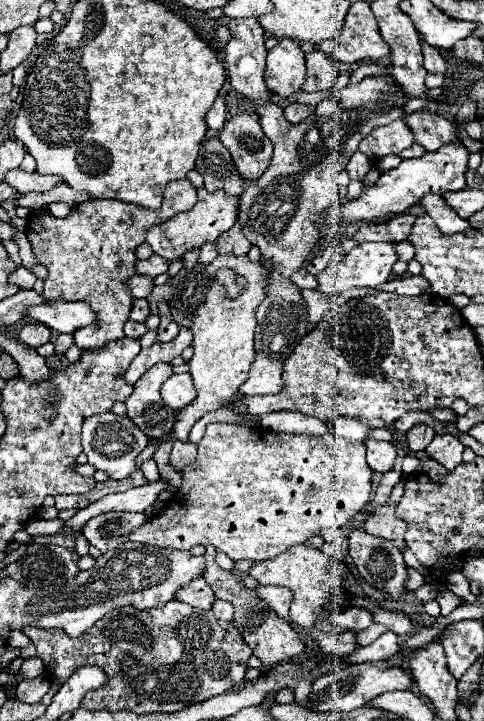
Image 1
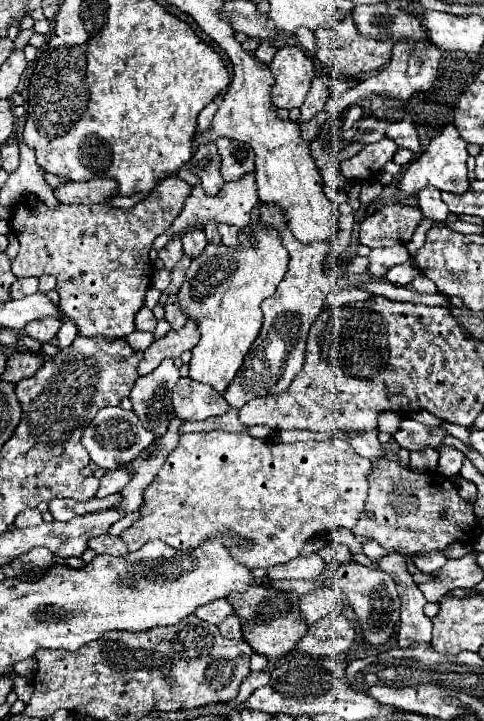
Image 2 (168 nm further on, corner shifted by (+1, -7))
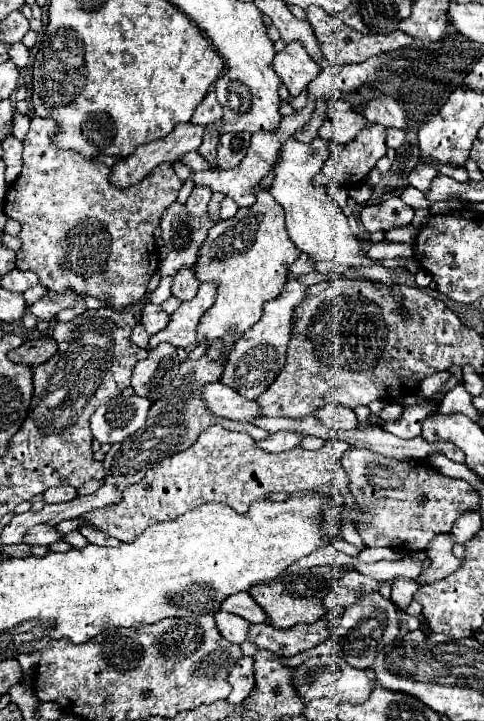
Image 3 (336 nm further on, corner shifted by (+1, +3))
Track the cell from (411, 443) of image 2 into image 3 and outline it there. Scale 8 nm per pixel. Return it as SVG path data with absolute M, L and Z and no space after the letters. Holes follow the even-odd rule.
M388 403L388 405L382 409L380 419L382 419L382 421L396 421L396 419L402 417L402 411L404 411L402 405L398 405L398 403Z

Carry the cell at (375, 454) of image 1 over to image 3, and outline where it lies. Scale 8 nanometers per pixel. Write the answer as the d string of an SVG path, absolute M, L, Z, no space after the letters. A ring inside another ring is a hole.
M326 405L322 411L316 413L316 417L332 427L332 429L340 429L340 431L350 431L350 429L358 429L358 417L354 415L352 409L348 407L340 407L340 405Z

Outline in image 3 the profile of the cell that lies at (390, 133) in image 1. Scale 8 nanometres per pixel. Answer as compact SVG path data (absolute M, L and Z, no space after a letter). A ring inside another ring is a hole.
M370 125L346 143L340 153L330 155L324 161L318 181L322 181L322 185L336 183L342 187L354 187L362 183L370 169L374 169L376 161L386 155L386 149L386 127Z

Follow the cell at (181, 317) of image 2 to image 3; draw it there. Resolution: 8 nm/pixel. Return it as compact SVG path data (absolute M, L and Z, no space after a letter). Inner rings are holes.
M182 269L174 275L172 295L180 301L190 301L190 299L194 299L198 287L200 287L200 283L194 281L194 269Z

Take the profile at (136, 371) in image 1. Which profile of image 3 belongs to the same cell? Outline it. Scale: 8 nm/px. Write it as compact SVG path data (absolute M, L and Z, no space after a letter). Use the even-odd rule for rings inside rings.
M202 283L196 297L192 301L182 303L172 315L170 323L160 331L150 335L148 349L156 349L160 343L170 343L174 347L186 347L196 341L196 327L206 309L214 303L214 293L216 285L214 283Z

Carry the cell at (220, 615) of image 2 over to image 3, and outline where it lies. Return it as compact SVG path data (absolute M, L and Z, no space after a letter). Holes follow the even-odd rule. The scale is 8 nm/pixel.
M234 593L230 597L226 597L220 607L220 611L228 611L228 613L234 613L234 615L240 615L244 617L246 621L250 623L264 623L266 621L266 615L262 613L262 609L258 609L256 601L248 595L248 593Z

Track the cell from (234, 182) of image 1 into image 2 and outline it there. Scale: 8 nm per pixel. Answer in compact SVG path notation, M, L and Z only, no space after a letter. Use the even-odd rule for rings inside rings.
M204 143L196 147L190 163L186 163L186 169L200 177L206 195L216 195L224 185L224 179L220 175L220 155L214 143Z

